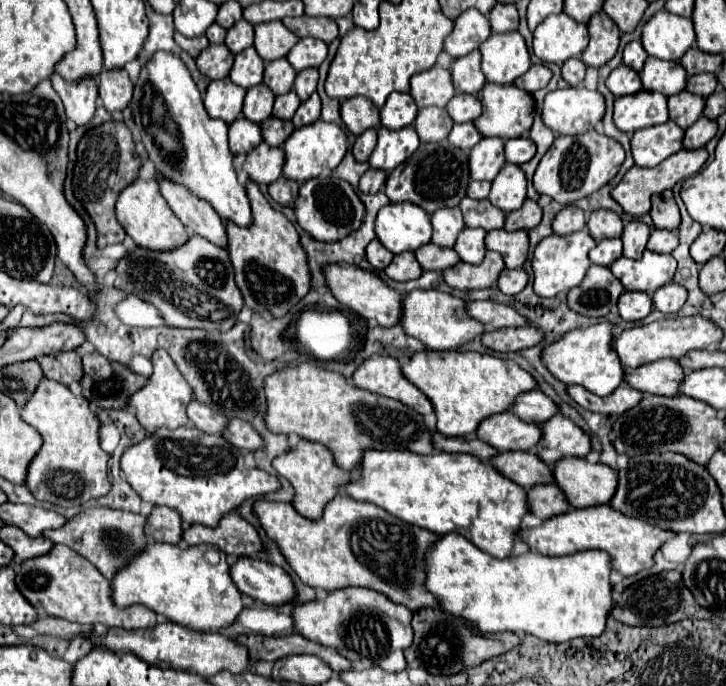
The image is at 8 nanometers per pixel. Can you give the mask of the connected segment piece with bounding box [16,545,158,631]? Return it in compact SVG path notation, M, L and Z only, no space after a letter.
M56 545L56 549L52 549L50 553L24 561L20 565L20 571L16 573L16 585L18 591L38 611L72 623L84 623L84 625L102 623L106 627L116 627L126 631L152 629L158 623L156 613L152 613L144 605L132 605L126 609L116 607L112 601L110 581L90 561L86 561L66 545Z

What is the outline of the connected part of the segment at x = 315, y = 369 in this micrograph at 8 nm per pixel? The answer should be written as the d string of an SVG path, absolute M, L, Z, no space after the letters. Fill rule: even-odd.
M316 363L286 367L266 377L264 389L268 399L268 429L284 435L296 433L302 439L326 445L334 453L336 463L346 471L360 469L362 455L368 449L408 449L420 455L434 453L432 431L424 423L424 415L400 401L364 391L348 383L344 375L322 369Z

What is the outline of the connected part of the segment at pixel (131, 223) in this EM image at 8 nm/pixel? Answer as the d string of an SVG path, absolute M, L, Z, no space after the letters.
M138 179L132 185L128 185L118 197L116 217L118 217L120 225L124 227L124 231L142 249L168 251L168 249L176 249L176 247L184 245L184 241L188 241L188 237L190 237L188 229L180 223L180 219L176 219L176 215L172 213L172 209L164 201L158 181L148 181L146 183L142 179Z

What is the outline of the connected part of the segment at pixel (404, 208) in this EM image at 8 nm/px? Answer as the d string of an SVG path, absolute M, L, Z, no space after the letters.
M408 201L382 207L378 211L374 231L378 241L394 255L402 251L416 251L432 237L428 213Z

